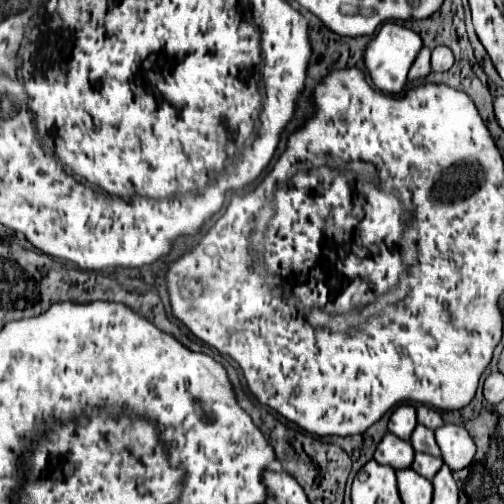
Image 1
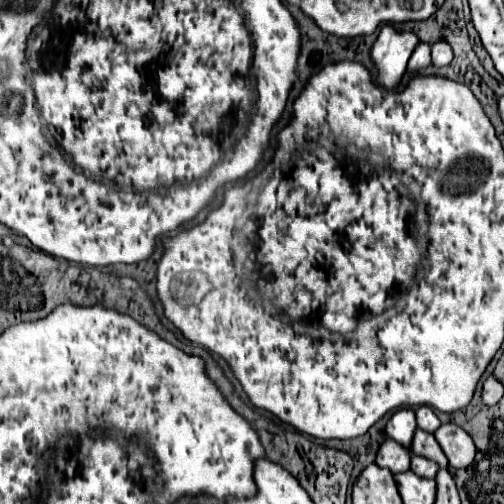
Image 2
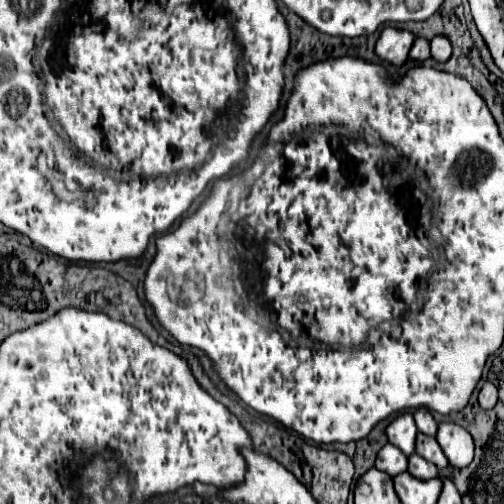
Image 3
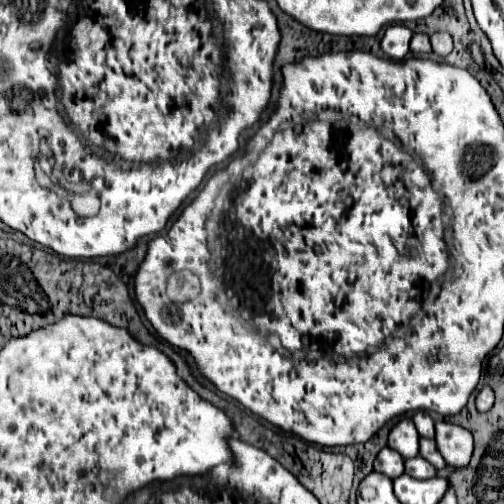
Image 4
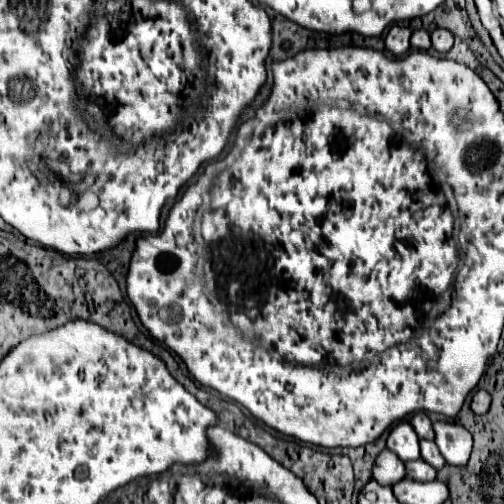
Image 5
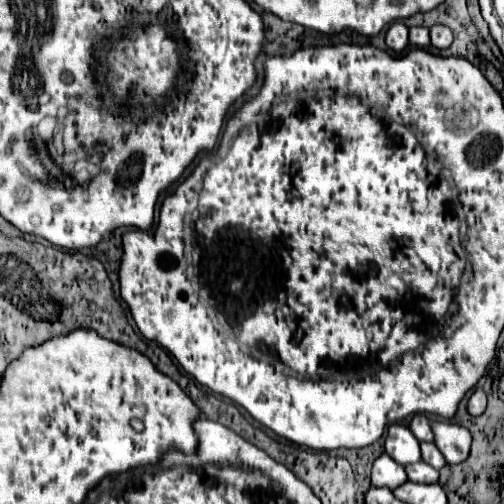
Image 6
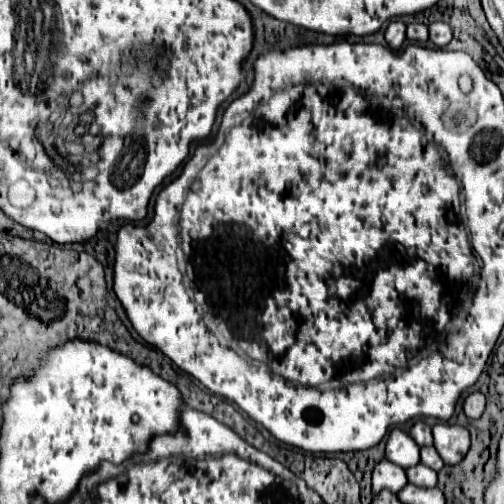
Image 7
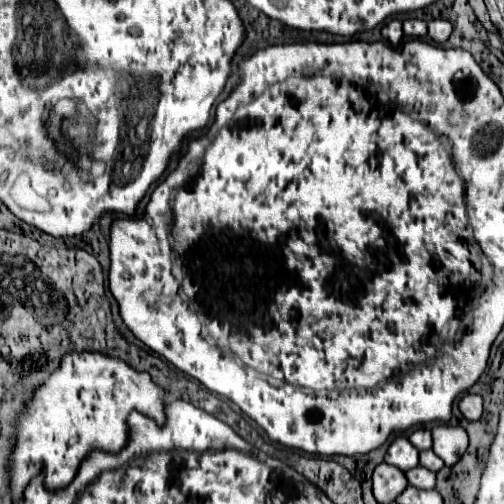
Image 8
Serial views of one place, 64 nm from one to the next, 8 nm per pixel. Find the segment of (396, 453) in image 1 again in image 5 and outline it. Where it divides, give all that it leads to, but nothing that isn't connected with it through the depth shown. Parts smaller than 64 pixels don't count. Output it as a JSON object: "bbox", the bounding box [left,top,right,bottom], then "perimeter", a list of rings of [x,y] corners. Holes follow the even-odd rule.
{"bbox":[374,450,404,484],"perimeter":[[[382,450],[376,458],[376,464],[374,464],[374,480],[378,480],[380,484],[396,484],[404,478],[404,462],[390,450]]]}

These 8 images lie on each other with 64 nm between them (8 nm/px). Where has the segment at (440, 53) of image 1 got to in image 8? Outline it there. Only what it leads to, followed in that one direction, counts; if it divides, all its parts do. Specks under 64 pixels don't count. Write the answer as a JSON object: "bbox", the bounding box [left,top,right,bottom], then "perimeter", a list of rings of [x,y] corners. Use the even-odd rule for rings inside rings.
{"bbox":[428,20,452,44],"perimeter":[[[432,20],[432,22],[428,22],[428,36],[434,42],[442,44],[442,42],[448,40],[450,34],[452,34],[452,24],[448,20]]]}

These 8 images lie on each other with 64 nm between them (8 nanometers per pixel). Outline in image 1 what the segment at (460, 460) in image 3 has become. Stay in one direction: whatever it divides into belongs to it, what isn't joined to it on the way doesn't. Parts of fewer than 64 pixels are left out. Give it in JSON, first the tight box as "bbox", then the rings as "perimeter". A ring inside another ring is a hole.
{"bbox":[436,424,476,470],"perimeter":[[[444,424],[436,430],[436,442],[442,452],[444,464],[450,466],[450,470],[462,470],[466,468],[474,454],[476,454],[476,444],[468,430],[458,424]]]}

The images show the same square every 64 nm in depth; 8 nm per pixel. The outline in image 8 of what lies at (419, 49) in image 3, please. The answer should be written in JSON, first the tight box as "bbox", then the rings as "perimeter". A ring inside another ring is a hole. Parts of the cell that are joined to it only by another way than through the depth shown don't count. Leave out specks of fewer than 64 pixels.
{"bbox":[404,20,426,38],"perimeter":[[[406,20],[404,22],[406,38],[426,38],[426,22],[422,20]]]}

